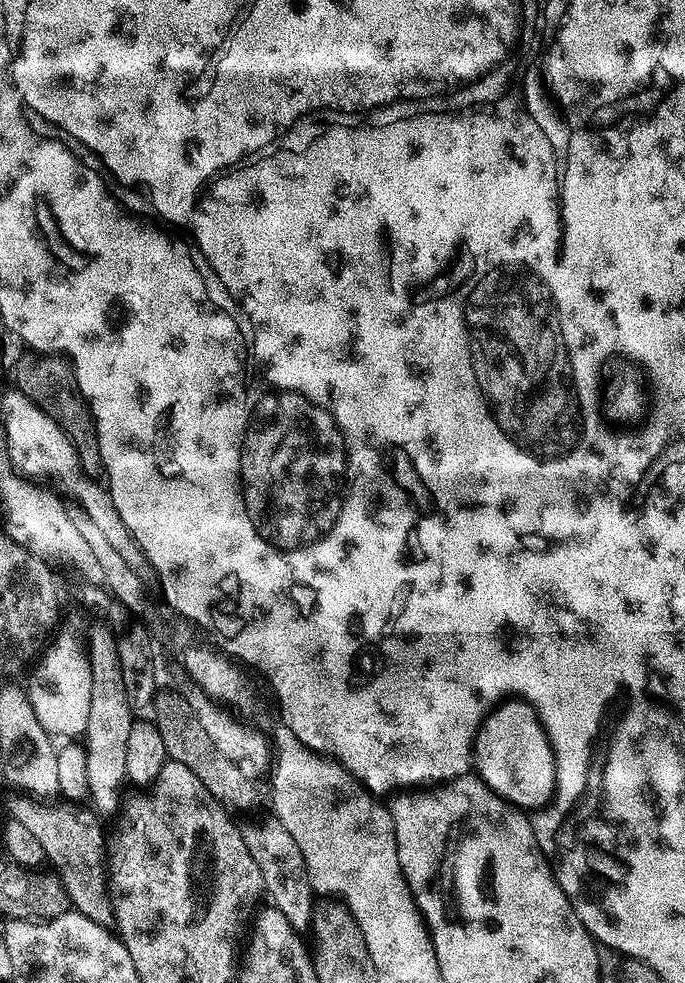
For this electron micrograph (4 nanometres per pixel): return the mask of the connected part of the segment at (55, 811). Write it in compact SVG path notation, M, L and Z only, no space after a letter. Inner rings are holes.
M27 794L16 797L16 805L10 813L11 819L22 822L34 837L38 838L49 865L57 864L60 867L58 877L71 900L71 907L82 915L92 912L92 916L96 916L94 922L98 922L100 908L96 908L96 900L100 900L101 891L107 889L110 884L110 880L100 880L100 838L106 834L105 829L96 820L90 821L89 824L79 820L68 808L55 808L55 803L41 802ZM80 896L84 896L84 900L80 900Z

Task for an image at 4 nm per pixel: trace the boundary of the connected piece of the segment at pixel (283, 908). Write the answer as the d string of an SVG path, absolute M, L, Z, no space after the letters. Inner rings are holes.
M271 822L266 826L256 826L252 830L244 832L244 841L251 857L260 868L263 878L265 893L269 895L271 905L283 916L294 931L299 934L307 933L311 929L312 917L316 905L316 893L309 882L309 874L306 870L306 862L302 856L302 850L298 842L283 825Z

